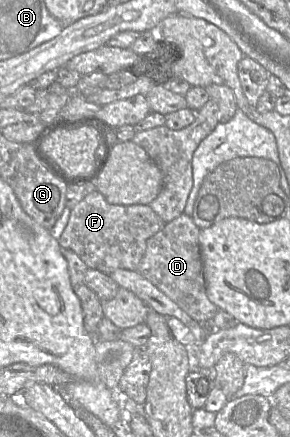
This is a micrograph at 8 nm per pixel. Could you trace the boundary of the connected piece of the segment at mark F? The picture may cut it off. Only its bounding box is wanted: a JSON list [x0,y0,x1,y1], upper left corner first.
[58,190,165,275]

